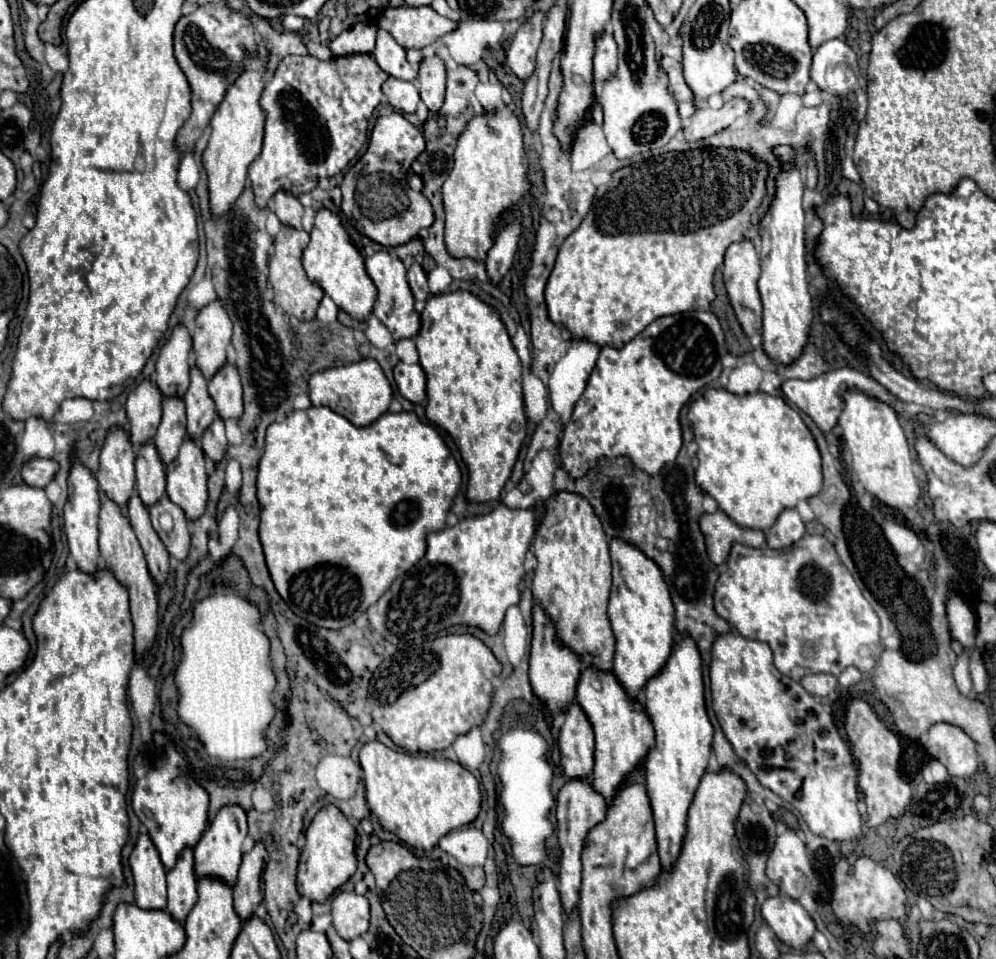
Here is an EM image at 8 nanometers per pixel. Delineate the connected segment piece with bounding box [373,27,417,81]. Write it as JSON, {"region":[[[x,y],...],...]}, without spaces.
{"region":[[[377,27],[377,41],[375,41],[373,55],[385,73],[403,81],[417,79],[417,71],[409,65],[405,57],[405,49],[385,29]]]}

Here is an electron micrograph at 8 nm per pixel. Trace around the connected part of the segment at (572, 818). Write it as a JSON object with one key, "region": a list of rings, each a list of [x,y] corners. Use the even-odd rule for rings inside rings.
{"region":[[[571,779],[565,783],[565,787],[557,795],[557,837],[561,847],[561,871],[559,871],[559,895],[565,909],[565,915],[569,915],[577,903],[579,903],[579,889],[581,889],[581,853],[587,845],[587,833],[591,827],[599,825],[605,819],[607,803],[605,799],[591,787],[589,781],[583,779]]]}

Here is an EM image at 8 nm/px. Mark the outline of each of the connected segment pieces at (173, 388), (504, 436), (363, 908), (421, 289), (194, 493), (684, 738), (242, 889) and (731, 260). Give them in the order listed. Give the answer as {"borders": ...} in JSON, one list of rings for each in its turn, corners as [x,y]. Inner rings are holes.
{"borders":[[[[183,325],[173,329],[171,339],[161,347],[157,359],[157,389],[163,399],[183,397],[189,387],[189,353],[191,353],[191,335]]],[[[453,291],[431,295],[421,313],[421,331],[415,337],[419,363],[427,373],[427,409],[431,423],[445,429],[461,449],[463,461],[469,467],[469,501],[485,503],[499,499],[505,481],[517,461],[519,449],[527,435],[527,419],[523,409],[523,379],[521,361],[511,345],[505,323],[499,313],[469,291]]],[[[339,891],[333,897],[331,915],[337,933],[345,941],[361,937],[369,929],[369,903],[363,895],[357,895],[353,891]]],[[[413,263],[407,271],[407,281],[409,281],[409,287],[415,295],[415,299],[421,299],[425,301],[429,297],[429,287],[427,287],[427,275],[423,271],[423,267],[419,263]]],[[[189,437],[183,441],[177,459],[167,465],[167,497],[179,505],[187,519],[199,519],[205,513],[207,507],[207,471],[205,471],[205,457],[203,451],[189,441]]],[[[683,637],[675,645],[661,673],[647,681],[645,711],[655,729],[655,749],[645,761],[645,787],[655,821],[661,869],[671,873],[687,833],[687,809],[693,801],[701,777],[705,775],[713,741],[713,727],[707,717],[703,699],[701,657],[697,653],[697,645],[693,645],[689,637]]],[[[257,843],[251,853],[243,857],[237,883],[233,887],[233,899],[235,899],[235,913],[241,921],[247,921],[253,917],[257,905],[263,901],[261,891],[261,873],[265,865],[265,847]]],[[[743,239],[743,241],[737,241],[733,245],[727,247],[725,251],[725,267],[723,267],[723,273],[725,273],[725,289],[727,289],[727,295],[731,299],[731,305],[735,309],[735,315],[743,327],[743,331],[751,337],[755,333],[761,333],[761,297],[759,297],[759,291],[757,291],[757,281],[759,281],[759,257],[755,253],[755,247],[749,239]]]]}

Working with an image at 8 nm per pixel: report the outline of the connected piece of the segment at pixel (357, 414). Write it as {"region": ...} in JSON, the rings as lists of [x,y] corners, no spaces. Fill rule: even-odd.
{"region":[[[361,359],[357,363],[313,373],[309,379],[309,397],[313,405],[325,405],[331,411],[349,419],[353,425],[365,427],[377,421],[389,409],[393,389],[375,359]]]}

